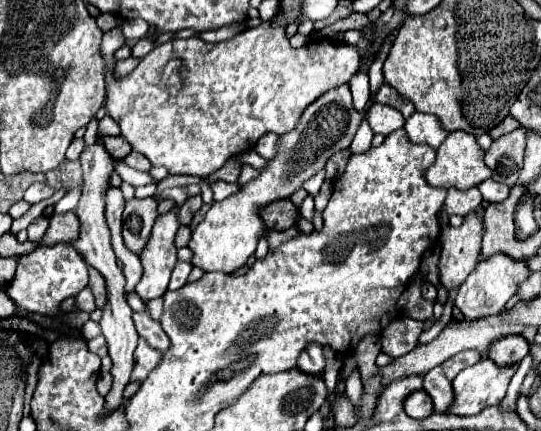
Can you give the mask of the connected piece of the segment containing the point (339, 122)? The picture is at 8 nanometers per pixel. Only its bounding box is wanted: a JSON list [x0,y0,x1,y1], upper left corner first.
[188,85,362,271]

